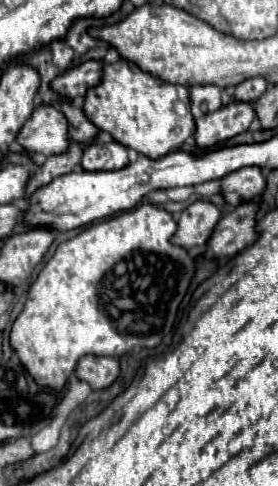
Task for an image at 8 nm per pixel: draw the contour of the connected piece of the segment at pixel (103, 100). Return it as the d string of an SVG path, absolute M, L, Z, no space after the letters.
M126 59L104 63L102 79L96 87L86 91L82 111L98 129L150 159L158 159L168 151L178 149L194 133L188 89L184 85L160 81Z

